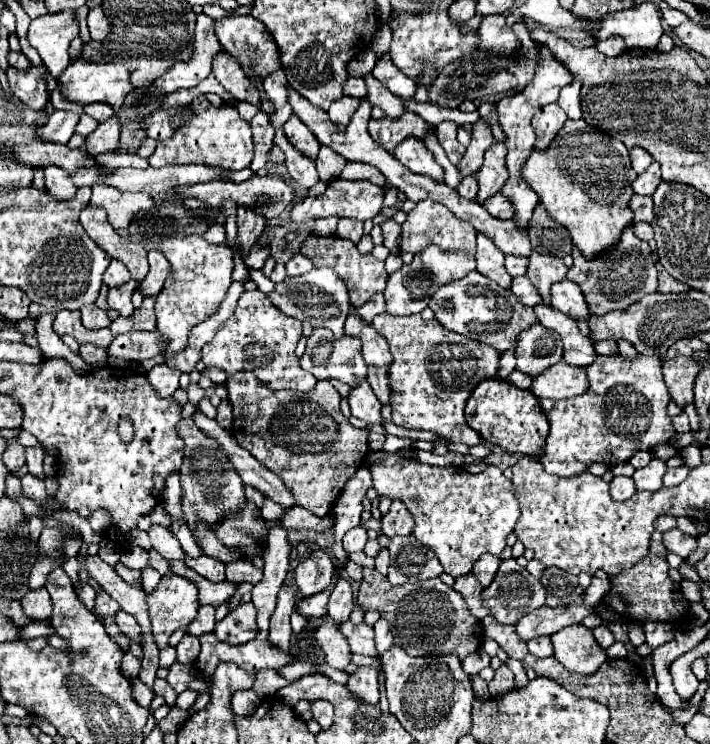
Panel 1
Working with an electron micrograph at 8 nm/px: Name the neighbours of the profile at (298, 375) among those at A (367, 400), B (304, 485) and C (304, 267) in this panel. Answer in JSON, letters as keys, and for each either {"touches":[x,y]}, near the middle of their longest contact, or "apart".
{"A":"apart","B":{"touches":[270,387]},"C":"apart"}

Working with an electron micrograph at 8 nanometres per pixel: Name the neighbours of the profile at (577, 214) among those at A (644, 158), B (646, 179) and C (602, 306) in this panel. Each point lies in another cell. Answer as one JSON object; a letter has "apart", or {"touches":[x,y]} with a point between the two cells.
{"A":{"touches":[631,163]},"B":{"touches":[632,183]},"C":{"touches":[604,253]}}

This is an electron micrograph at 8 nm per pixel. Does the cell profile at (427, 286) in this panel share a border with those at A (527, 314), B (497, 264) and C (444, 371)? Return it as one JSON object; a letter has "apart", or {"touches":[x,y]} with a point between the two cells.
{"A":{"touches":[447,284]},"B":{"touches":[475,262]},"C":{"touches":[401,315]}}

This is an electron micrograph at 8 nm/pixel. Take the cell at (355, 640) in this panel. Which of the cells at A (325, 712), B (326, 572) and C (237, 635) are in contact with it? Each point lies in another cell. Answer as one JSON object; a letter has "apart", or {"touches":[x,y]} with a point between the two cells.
{"A":"apart","B":"apart","C":"apart"}

